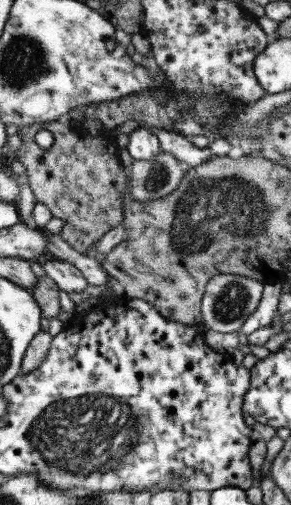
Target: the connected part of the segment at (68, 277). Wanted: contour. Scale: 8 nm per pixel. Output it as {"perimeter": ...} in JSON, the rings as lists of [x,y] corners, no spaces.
{"perimeter":[[[51,257],[43,262],[43,268],[46,276],[51,277],[68,294],[78,293],[88,287],[82,272],[69,261]]]}

